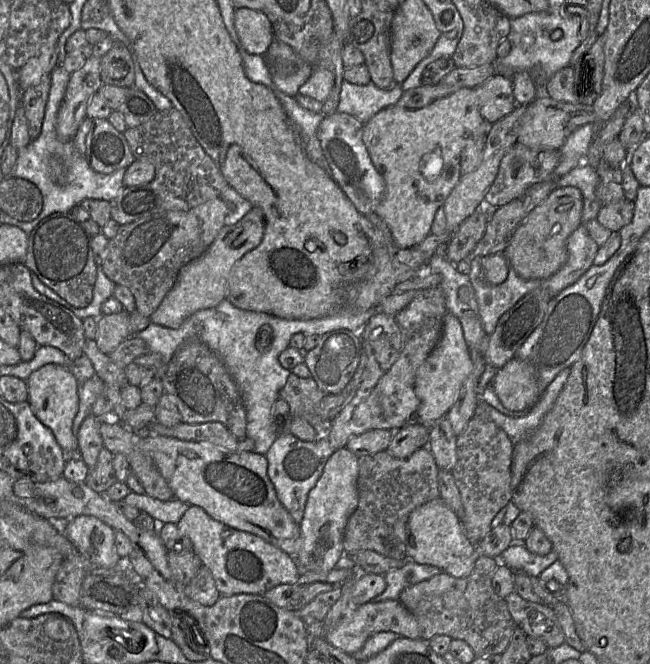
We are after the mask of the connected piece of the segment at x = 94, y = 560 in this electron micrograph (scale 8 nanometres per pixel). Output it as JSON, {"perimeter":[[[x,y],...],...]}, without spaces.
{"perimeter":[[[94,516],[70,519],[64,535],[93,567],[113,568],[121,560],[115,547],[115,530]]]}

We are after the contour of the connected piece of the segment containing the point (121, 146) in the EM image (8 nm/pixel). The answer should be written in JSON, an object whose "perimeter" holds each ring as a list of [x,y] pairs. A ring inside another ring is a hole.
{"perimeter":[[[96,118],[93,123],[87,159],[95,171],[103,174],[126,169],[135,160],[124,134],[104,118]]]}

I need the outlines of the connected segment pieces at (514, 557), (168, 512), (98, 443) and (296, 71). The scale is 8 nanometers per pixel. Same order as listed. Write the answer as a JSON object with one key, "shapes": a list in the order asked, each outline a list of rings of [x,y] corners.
{"shapes":[[[[512,540],[511,545],[499,557],[499,561],[515,573],[526,573],[528,576],[539,577],[541,572],[558,559],[555,551],[546,555],[530,552],[524,542]]],[[[132,491],[122,500],[122,502],[136,507],[141,512],[147,512],[154,518],[154,520],[160,521],[164,524],[177,524],[190,506],[175,498],[161,501],[146,494],[140,495]]],[[[91,413],[84,419],[77,433],[78,457],[89,469],[95,466],[99,452],[103,447],[100,435],[102,420]]],[[[276,39],[270,44],[264,57],[275,87],[291,97],[295,97],[299,93],[299,88],[307,81],[313,71],[313,65],[304,62],[290,46]]]]}

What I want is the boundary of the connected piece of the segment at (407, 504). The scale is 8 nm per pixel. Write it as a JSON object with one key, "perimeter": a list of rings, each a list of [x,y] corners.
{"perimeter":[[[428,447],[417,449],[407,458],[395,458],[386,450],[373,455],[358,457],[358,506],[350,516],[343,536],[345,553],[373,551],[382,556],[403,560],[406,553],[406,524],[409,515],[419,506],[440,498],[438,472],[434,457]]]}

